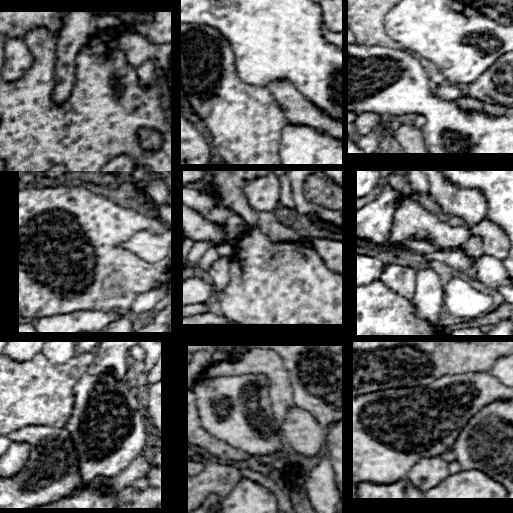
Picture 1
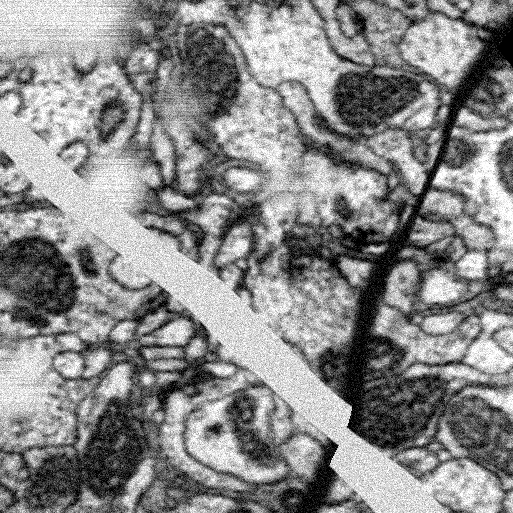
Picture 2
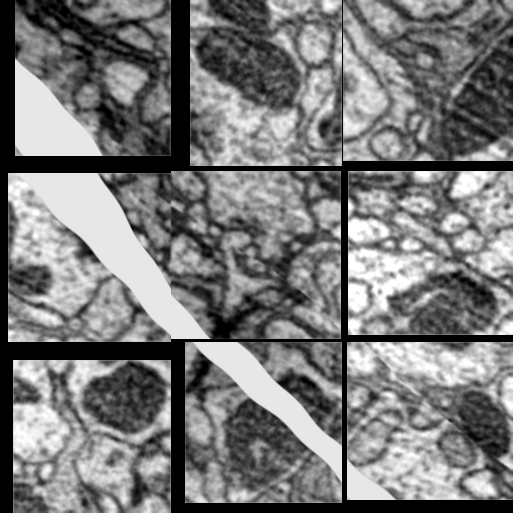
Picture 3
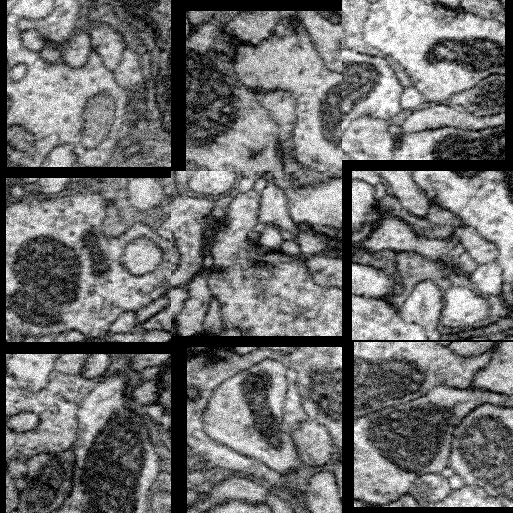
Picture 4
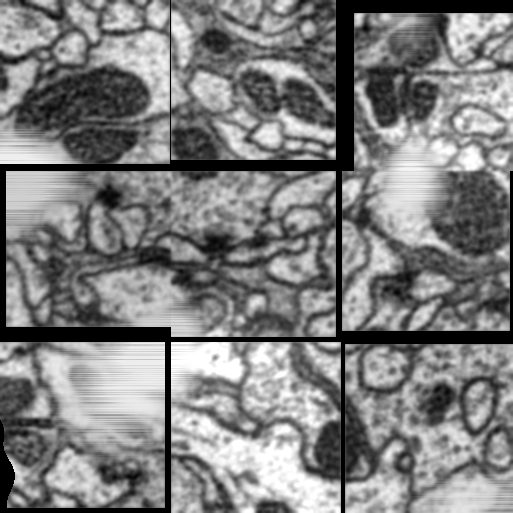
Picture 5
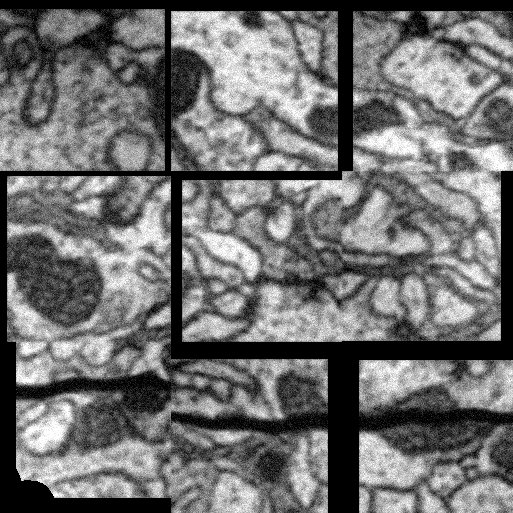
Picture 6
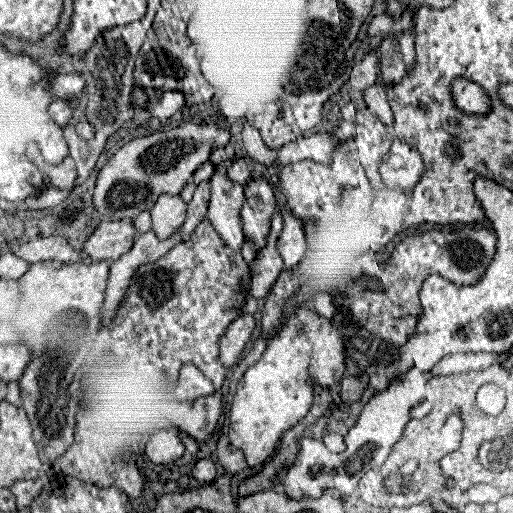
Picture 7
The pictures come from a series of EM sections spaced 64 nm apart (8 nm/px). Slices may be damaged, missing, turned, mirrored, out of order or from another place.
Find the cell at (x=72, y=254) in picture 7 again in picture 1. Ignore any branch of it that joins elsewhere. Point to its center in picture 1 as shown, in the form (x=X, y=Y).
(x=322, y=488)

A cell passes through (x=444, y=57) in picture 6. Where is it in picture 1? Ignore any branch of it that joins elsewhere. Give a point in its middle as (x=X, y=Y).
(x=434, y=26)

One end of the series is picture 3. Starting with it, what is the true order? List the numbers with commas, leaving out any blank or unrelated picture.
3, 4, 2, 1, 6, 5, 7

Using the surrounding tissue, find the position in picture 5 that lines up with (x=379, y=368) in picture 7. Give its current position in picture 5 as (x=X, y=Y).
(x=210, y=404)

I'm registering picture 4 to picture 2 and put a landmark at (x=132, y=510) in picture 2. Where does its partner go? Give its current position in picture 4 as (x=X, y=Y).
(x=139, y=503)

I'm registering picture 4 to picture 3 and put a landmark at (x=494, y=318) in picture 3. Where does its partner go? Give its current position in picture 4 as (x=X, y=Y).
(x=10, y=299)

